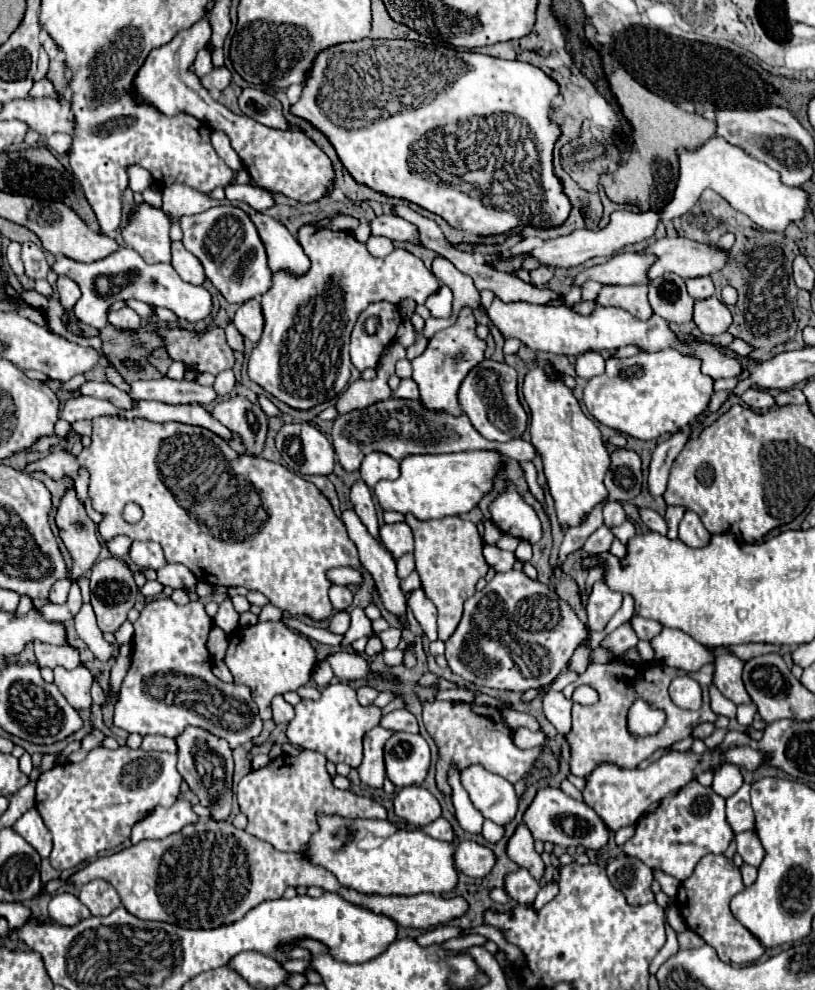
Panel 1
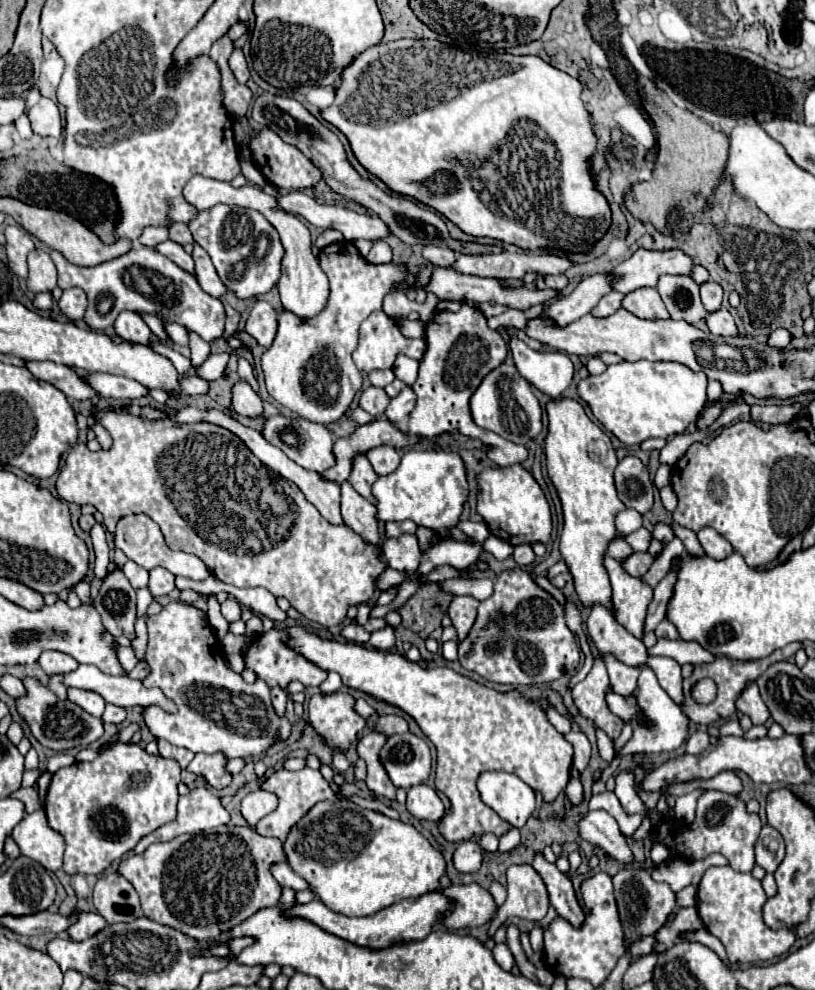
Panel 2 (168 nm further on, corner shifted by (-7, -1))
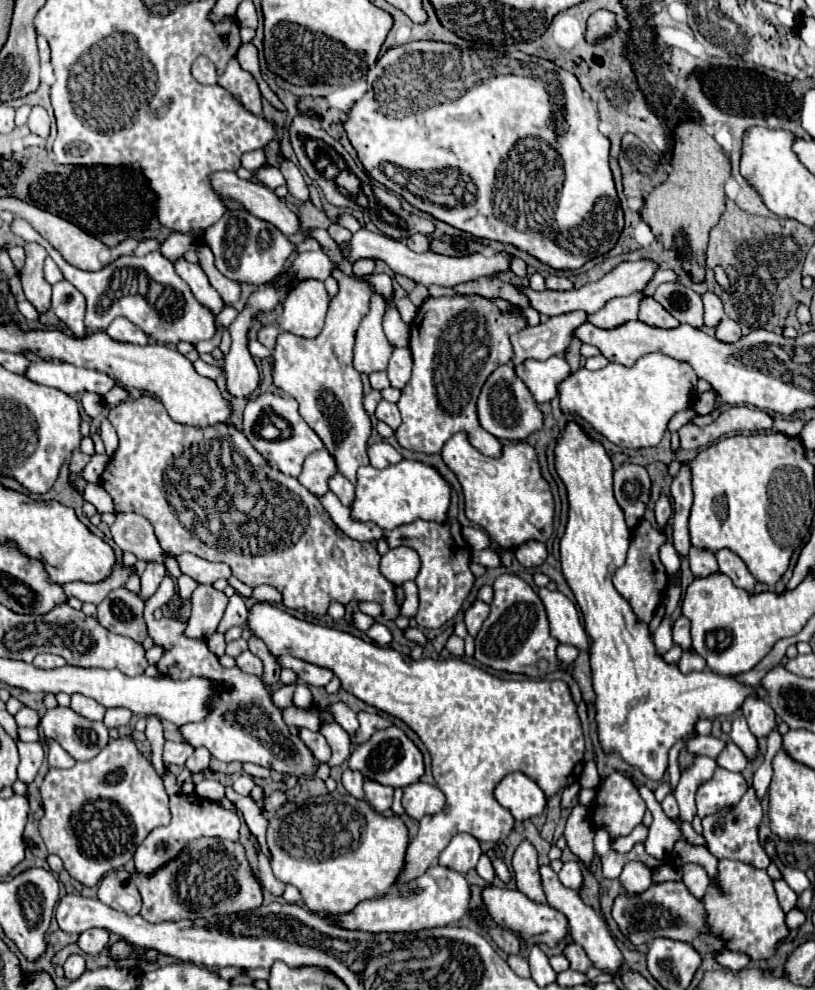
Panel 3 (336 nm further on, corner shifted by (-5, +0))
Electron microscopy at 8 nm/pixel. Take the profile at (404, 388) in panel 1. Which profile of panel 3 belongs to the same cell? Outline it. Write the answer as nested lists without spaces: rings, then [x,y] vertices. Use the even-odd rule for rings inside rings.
[[[381,400],[381,402],[379,402],[379,406],[377,406],[377,410],[375,410],[375,416],[377,416],[379,420],[383,420],[385,424],[389,424],[393,430],[397,430],[397,426],[401,424],[401,414],[399,414],[397,404],[391,404],[391,402],[387,402],[387,400]]]

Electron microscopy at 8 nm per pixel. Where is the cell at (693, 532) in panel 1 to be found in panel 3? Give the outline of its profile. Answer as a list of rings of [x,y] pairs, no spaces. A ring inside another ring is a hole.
[[[721,548],[721,550],[715,552],[715,558],[717,558],[717,564],[719,564],[719,570],[721,570],[723,574],[727,574],[727,576],[733,580],[735,586],[753,592],[755,578],[753,578],[753,574],[747,570],[745,562],[743,562],[737,554],[733,554],[733,552],[727,550],[727,548]]]

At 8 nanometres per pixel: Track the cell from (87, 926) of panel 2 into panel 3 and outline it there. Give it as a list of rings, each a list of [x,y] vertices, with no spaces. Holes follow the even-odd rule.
[[[89,928],[85,932],[79,934],[79,940],[77,940],[79,948],[87,954],[99,954],[103,948],[107,948],[109,944],[109,932],[103,930],[103,928]]]

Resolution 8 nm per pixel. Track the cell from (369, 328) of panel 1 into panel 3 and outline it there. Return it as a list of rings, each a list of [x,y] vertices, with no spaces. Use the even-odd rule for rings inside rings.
[[[379,294],[371,298],[371,310],[363,318],[357,336],[355,336],[355,368],[363,374],[371,374],[377,370],[387,370],[387,362],[393,352],[393,344],[383,334],[383,316],[385,316],[385,300]]]

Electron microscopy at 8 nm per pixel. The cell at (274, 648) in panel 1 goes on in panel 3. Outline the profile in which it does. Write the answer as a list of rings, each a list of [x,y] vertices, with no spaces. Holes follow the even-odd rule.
[[[279,656],[277,658],[279,666],[281,668],[289,668],[297,674],[297,678],[309,686],[325,686],[331,678],[333,678],[333,672],[327,670],[327,668],[321,668],[321,666],[315,666],[315,664],[309,664],[309,662],[303,662],[295,656]]]

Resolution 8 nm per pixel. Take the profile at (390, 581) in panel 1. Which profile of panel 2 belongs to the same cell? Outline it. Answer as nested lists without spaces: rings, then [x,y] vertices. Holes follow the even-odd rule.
[[[349,481],[341,483],[341,515],[345,519],[345,525],[349,525],[355,533],[359,533],[371,543],[379,543],[375,513],[377,513],[375,505],[361,497],[349,485]]]

